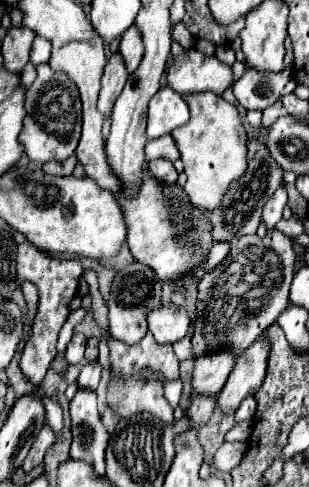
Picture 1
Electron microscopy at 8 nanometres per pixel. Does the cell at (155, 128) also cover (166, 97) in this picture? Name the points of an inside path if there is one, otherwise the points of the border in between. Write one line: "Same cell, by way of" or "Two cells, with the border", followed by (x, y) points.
Same cell, by way of (156, 125)

